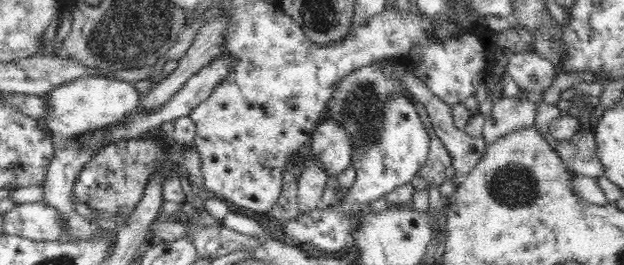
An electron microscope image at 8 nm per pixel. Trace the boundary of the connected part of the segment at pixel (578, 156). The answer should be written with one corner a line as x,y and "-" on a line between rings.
583,127
570,139
570,141
558,142
558,153
568,169
580,175
594,179
604,177
604,168
598,156
596,134
591,128

